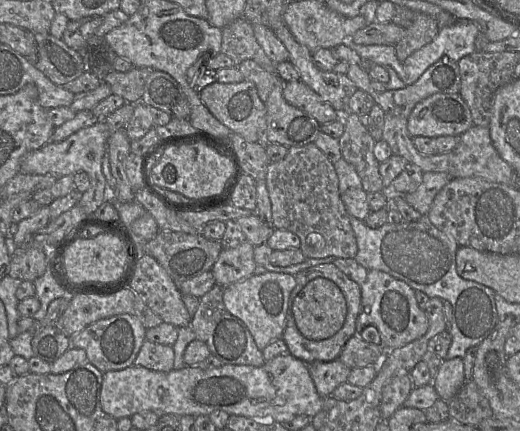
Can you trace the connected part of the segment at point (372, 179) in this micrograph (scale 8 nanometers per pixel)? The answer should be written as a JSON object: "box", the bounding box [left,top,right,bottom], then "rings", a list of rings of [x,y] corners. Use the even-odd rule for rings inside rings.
{"box":[339,114,384,192],"rings":[[[341,114],[341,117],[345,125],[339,138],[342,158],[355,168],[364,191],[382,192],[384,185],[379,173],[380,162],[373,153],[375,139],[360,121],[358,114]]]}

